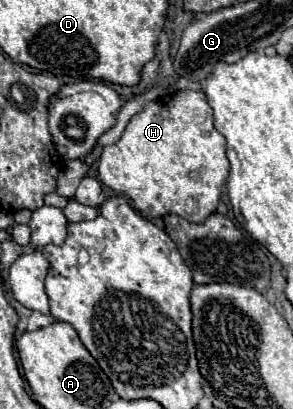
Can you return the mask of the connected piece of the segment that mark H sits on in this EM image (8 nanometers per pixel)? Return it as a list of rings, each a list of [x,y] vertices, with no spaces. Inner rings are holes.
[[[181,90],[165,100],[149,102],[139,114],[135,114],[119,142],[105,146],[99,160],[99,180],[135,202],[135,208],[145,218],[163,218],[167,214],[177,214],[189,222],[201,224],[209,214],[217,210],[221,200],[223,184],[229,176],[229,160],[225,156],[225,136],[213,126],[213,110],[207,104],[205,92]]]

